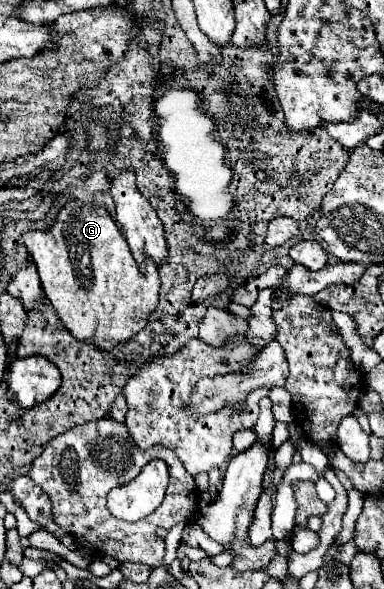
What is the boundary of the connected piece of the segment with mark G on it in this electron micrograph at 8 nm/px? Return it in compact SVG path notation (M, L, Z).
M68 201L50 231L28 231L22 241L38 269L44 297L78 341L110 351L140 333L158 307L156 263L148 261L146 275L140 273L118 225L100 205Z

